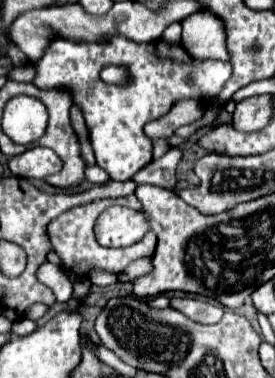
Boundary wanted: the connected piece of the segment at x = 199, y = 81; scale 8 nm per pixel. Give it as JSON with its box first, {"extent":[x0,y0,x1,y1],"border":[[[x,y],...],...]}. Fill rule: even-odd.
{"extent":[32,36,232,182],"border":[[[54,36],[40,60],[34,62],[36,76],[32,84],[40,90],[66,88],[72,92],[74,104],[82,110],[96,164],[108,172],[112,180],[124,182],[152,160],[152,144],[144,136],[144,124],[166,116],[180,100],[214,102],[226,80],[232,76],[230,62],[202,60],[188,54],[182,42],[134,42],[124,36],[108,36],[96,42],[78,42]],[[106,66],[122,66],[128,80],[118,86],[92,88]]]}

